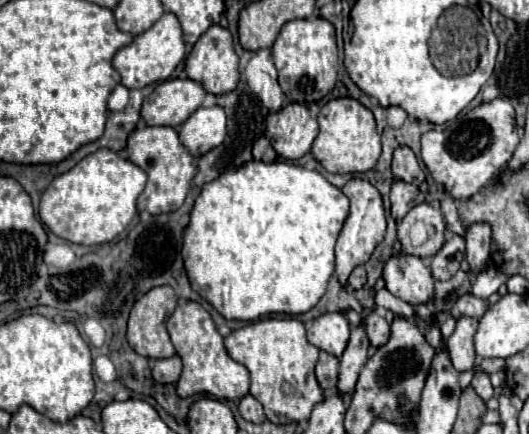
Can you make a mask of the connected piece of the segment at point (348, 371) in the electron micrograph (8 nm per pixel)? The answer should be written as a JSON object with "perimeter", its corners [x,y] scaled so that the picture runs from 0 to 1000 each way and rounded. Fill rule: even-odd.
{"perimeter":[[[667,753],[664,758],[664,781],[660,795],[645,823],[645,850],[641,850],[641,882],[637,882],[637,901],[645,910],[667,910],[671,901],[671,882],[679,873],[682,846],[694,832],[694,804],[698,804],[698,786],[694,772],[686,763],[690,753]]]}

